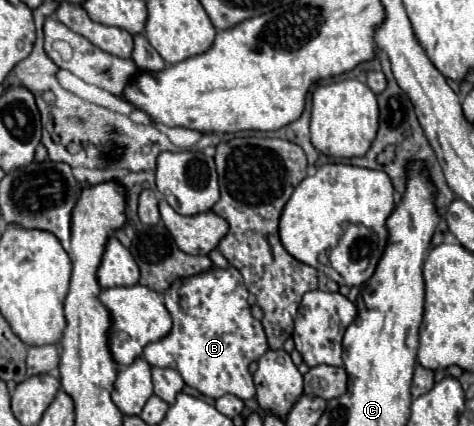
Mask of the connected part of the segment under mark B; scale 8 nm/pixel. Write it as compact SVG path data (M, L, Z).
M236 268L210 272L176 280L164 294L164 304L172 316L172 332L144 348L144 358L150 366L174 368L184 382L208 398L234 394L242 400L254 398L256 388L250 374L250 364L266 354L266 334L250 312L246 302L248 290L242 274Z

